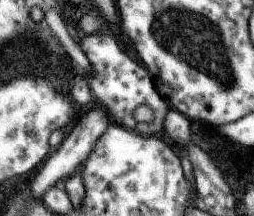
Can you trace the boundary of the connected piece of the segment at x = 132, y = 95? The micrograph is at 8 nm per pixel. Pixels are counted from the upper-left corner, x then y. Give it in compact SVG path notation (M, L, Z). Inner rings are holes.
M84 35L80 43L91 66L91 74L86 77L89 86L92 88L95 103L108 109L116 123L145 136L158 136L162 134L162 120L165 111L170 108L167 103L158 95L153 77L148 73L147 67L136 63L130 55L126 55L118 41L110 35ZM140 105L147 105L153 111L153 120L149 123L138 122L134 119L134 113Z

